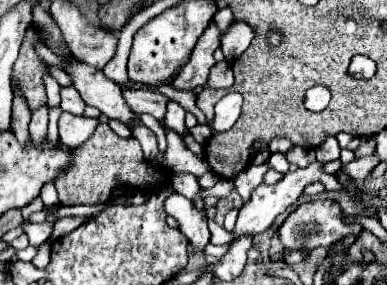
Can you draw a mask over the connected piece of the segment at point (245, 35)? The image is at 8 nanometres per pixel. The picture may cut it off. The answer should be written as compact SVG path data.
M239 19L233 21L221 39L221 49L223 49L225 59L227 61L237 59L237 55L241 55L245 47L251 45L253 39L255 39L255 29L249 23L243 23Z

